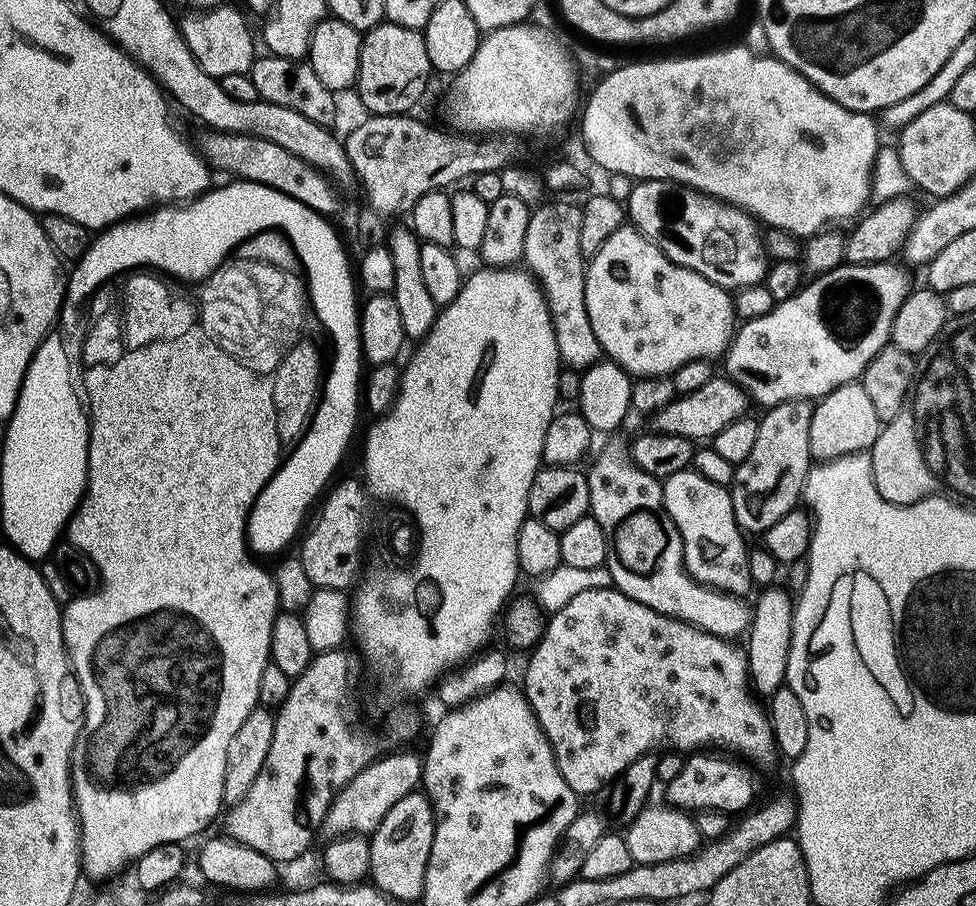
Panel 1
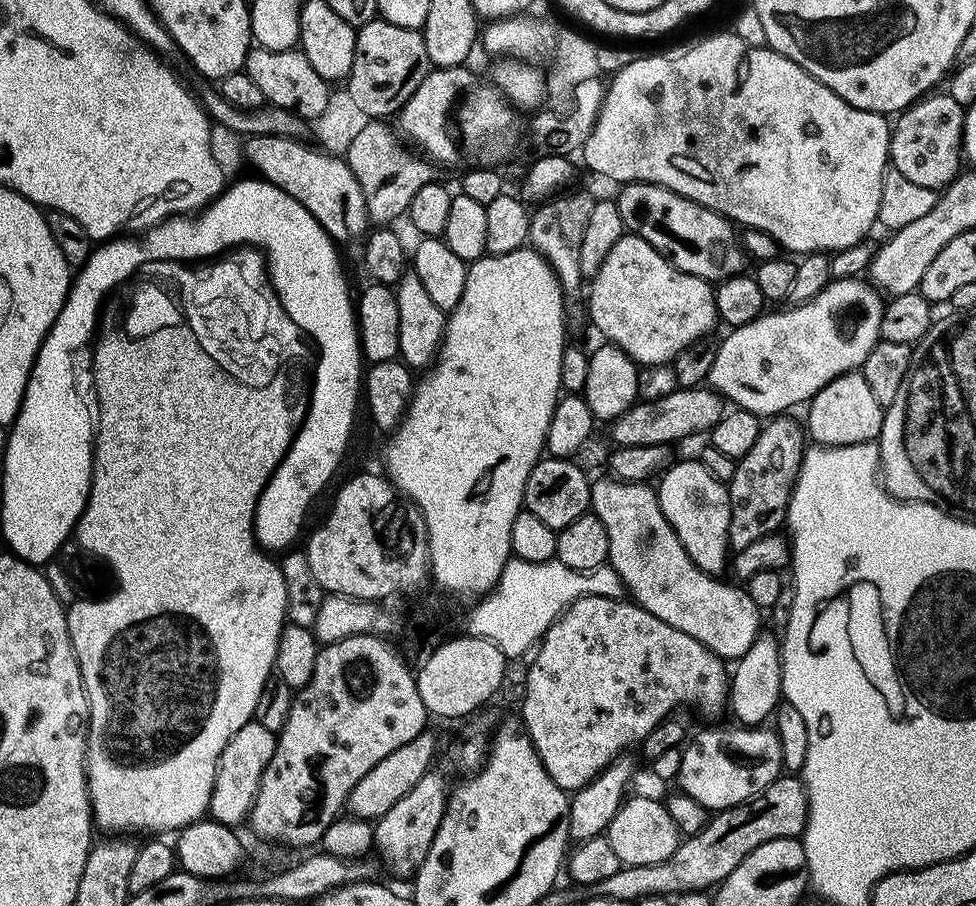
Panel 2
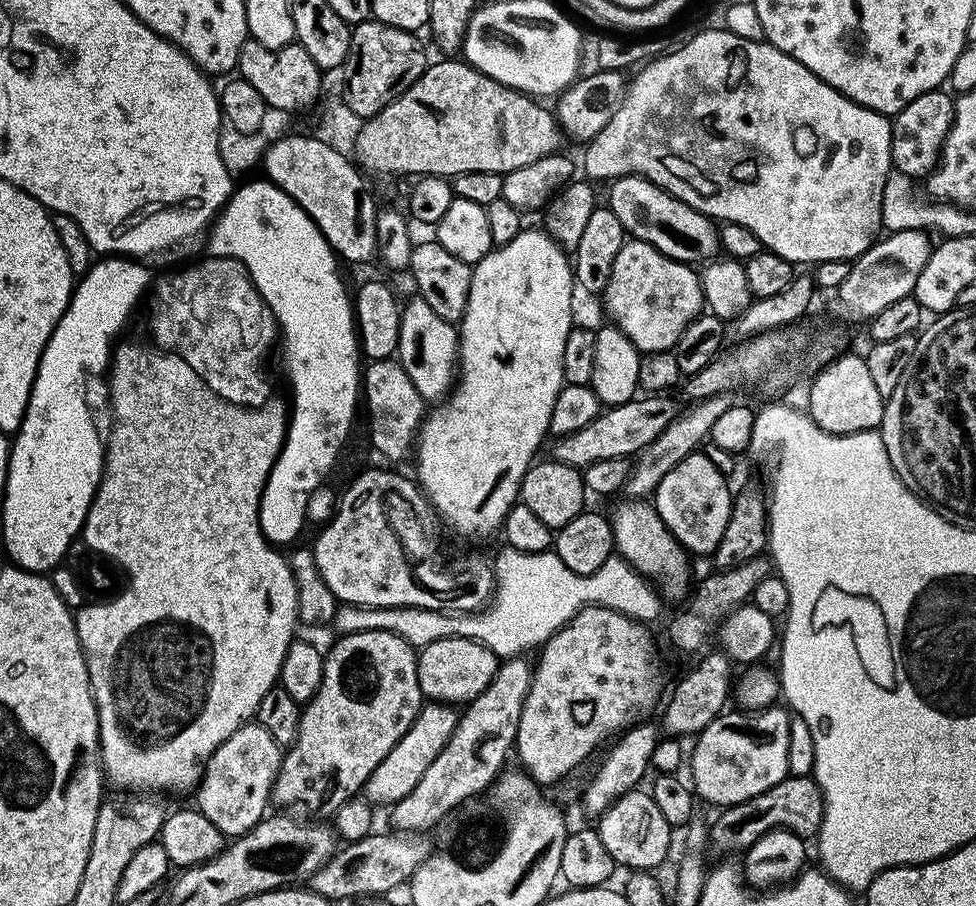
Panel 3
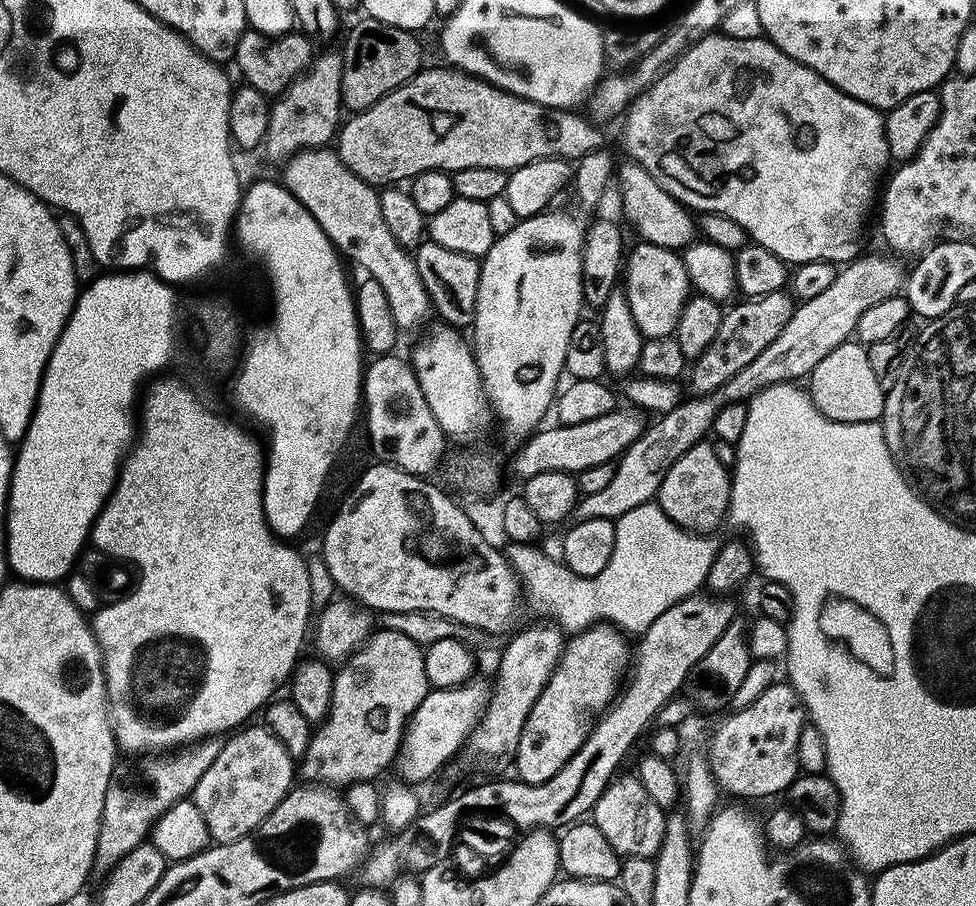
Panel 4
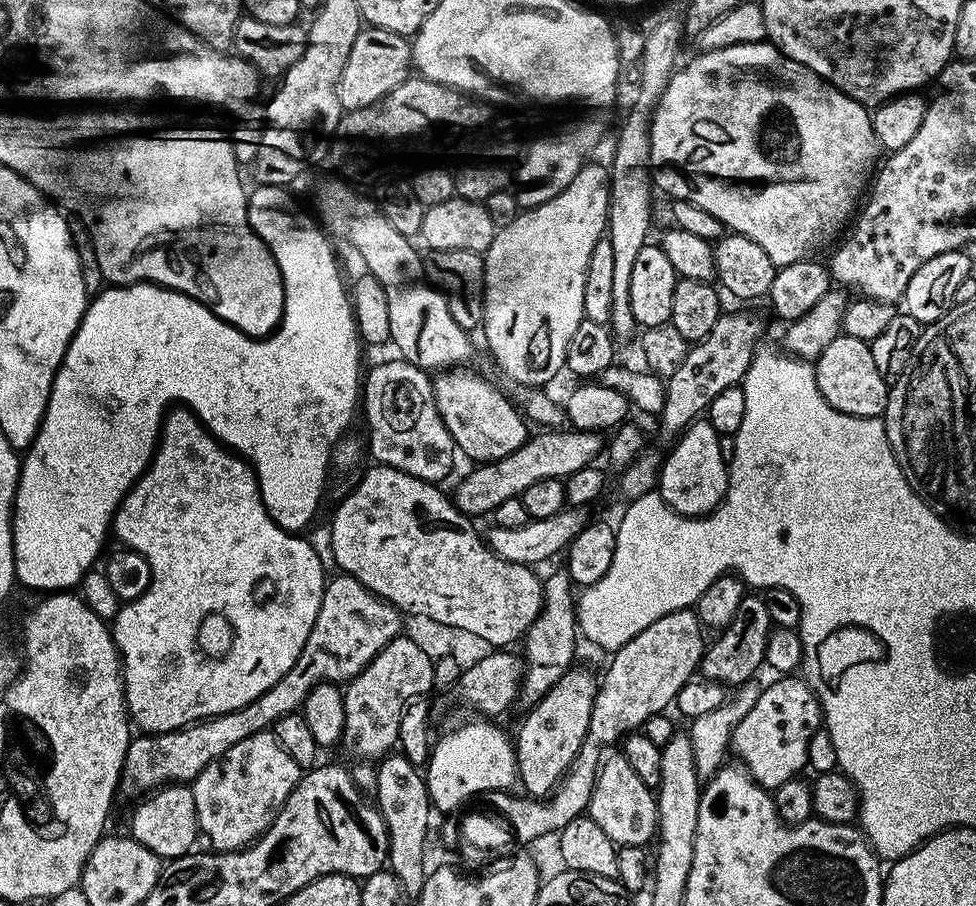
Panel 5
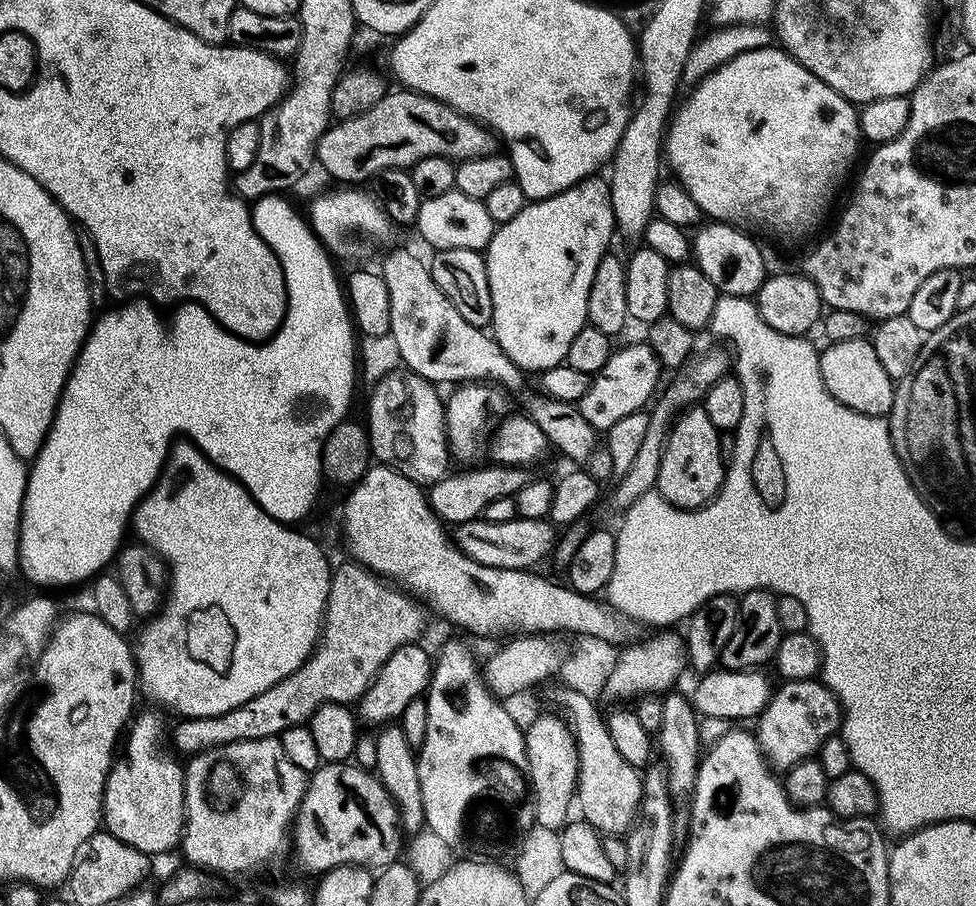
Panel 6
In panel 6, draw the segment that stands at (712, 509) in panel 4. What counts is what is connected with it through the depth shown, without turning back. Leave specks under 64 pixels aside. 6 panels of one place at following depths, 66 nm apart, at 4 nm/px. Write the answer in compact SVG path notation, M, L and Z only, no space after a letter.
M693 406L681 412L668 432L655 491L676 508L701 508L712 501L724 485L726 471L726 456L720 453L720 440L721 432L714 422L710 422L710 418L706 418L706 410L702 406Z

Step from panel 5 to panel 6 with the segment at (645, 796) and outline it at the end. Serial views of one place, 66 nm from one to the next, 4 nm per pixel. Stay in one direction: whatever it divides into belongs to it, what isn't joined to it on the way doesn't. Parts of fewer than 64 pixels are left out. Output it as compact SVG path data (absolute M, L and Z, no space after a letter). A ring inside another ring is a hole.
M561 687L556 704L566 713L570 721L572 736L580 755L580 772L576 775L575 799L580 804L579 815L604 836L627 833L635 825L640 814L640 799L644 781L641 773L614 747L610 739L605 717L595 708L594 700L573 689ZM568 711L568 712L567 712ZM572 719L572 720L571 720Z

